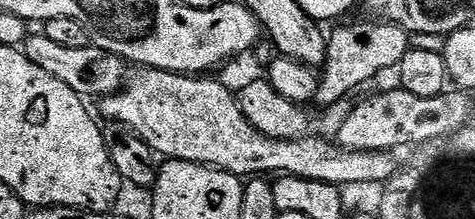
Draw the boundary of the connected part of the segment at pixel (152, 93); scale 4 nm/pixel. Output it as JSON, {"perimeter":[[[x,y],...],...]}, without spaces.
{"perimeter":[[[149,68],[138,73],[142,74],[136,75],[135,78],[133,75],[121,90],[101,99],[103,119],[119,122],[132,128],[132,132],[136,132],[136,136],[140,136],[140,140],[144,140],[144,144],[148,144],[148,148],[152,148],[155,155],[163,159],[176,162],[198,162],[201,166],[212,166],[215,170],[227,170],[230,174],[239,176],[290,175],[312,181],[330,182],[339,188],[358,186],[361,182],[386,184],[399,173],[400,167],[394,159],[397,157],[384,150],[376,152],[344,150],[335,145],[331,139],[330,143],[326,138],[314,138],[315,136],[292,140],[264,136],[244,116],[242,107],[238,105],[235,91],[232,92],[224,83],[217,82],[214,76],[187,76],[174,74],[170,70]]]}

